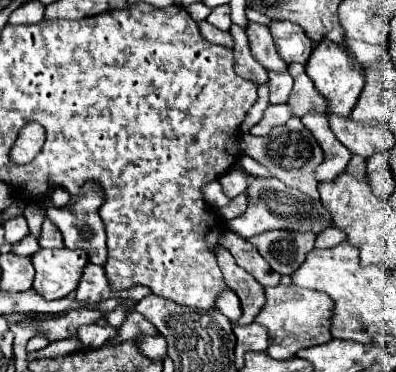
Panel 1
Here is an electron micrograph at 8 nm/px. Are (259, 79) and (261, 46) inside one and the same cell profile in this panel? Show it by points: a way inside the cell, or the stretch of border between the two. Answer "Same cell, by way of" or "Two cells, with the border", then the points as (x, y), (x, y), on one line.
Two cells, with the border (245, 30), (252, 55), (268, 72)

